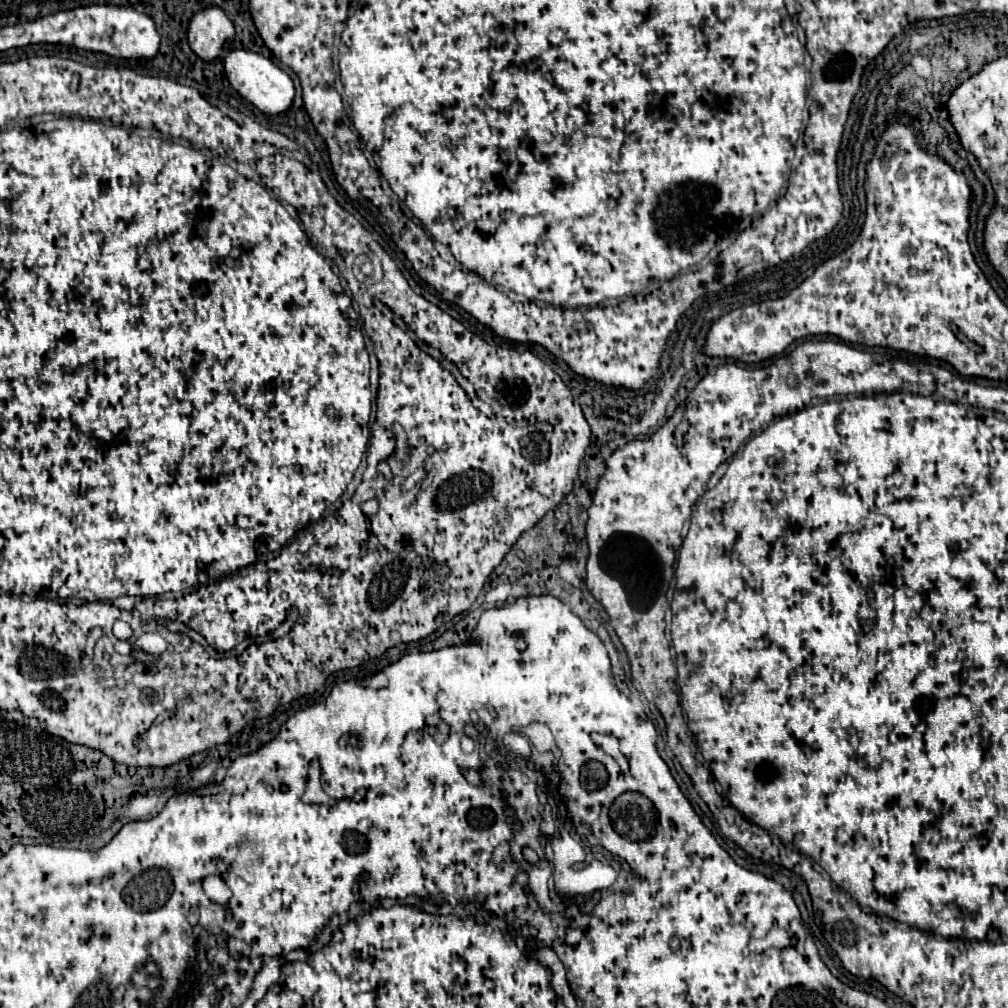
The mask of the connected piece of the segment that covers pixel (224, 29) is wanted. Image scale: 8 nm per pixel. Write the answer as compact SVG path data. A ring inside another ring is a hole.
M207 8L193 16L189 30L191 50L205 62L213 62L223 54L227 42L233 42L235 28L221 8Z

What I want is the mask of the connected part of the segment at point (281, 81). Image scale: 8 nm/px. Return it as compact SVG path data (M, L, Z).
M233 50L225 56L223 64L225 64L225 76L229 84L263 114L277 116L291 108L293 98L295 98L293 80L279 66L275 66L269 58L257 52L249 52L249 50Z

